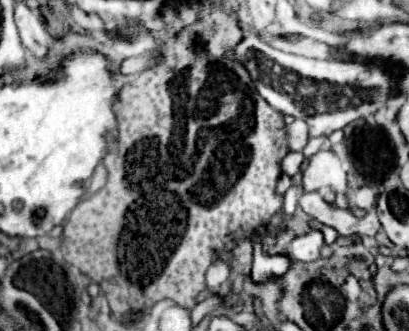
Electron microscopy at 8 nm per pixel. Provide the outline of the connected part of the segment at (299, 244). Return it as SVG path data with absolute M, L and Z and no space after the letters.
M311 230L307 236L297 236L297 238L291 242L289 252L291 252L293 258L297 258L297 260L311 262L311 260L317 260L317 258L319 258L319 252L321 252L321 246L323 246L323 244L325 244L323 234L321 234L319 230Z

